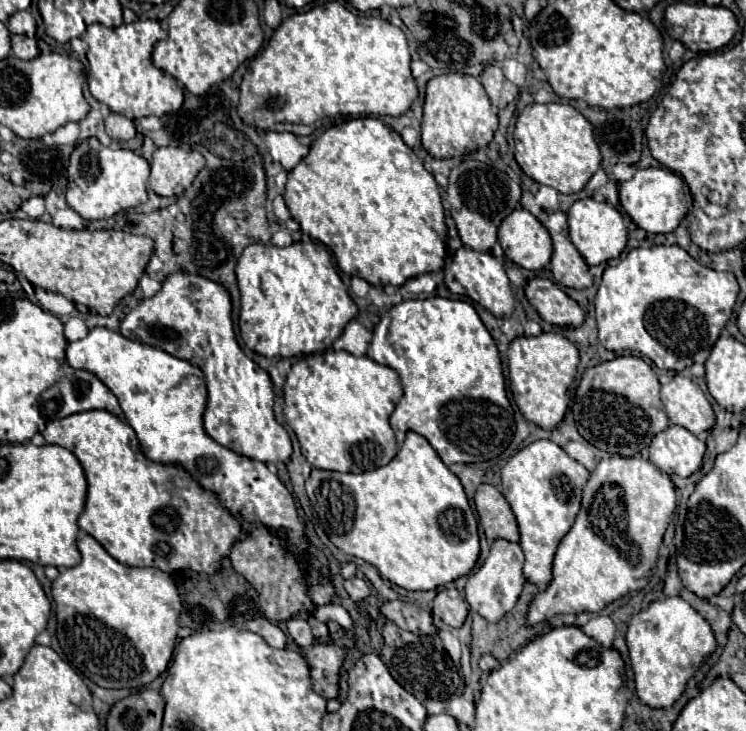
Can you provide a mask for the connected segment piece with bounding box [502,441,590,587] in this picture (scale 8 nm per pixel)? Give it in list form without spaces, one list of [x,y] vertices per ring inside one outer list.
[[[534,441],[520,449],[502,469],[502,495],[512,507],[518,529],[520,547],[524,551],[524,577],[540,587],[552,581],[552,561],[560,539],[572,527],[578,511],[582,487],[588,479],[584,465],[568,457],[562,447],[552,441]]]

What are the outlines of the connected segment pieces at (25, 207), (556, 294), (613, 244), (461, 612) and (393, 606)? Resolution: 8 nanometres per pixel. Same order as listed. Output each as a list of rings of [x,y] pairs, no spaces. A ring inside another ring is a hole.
[[[43,196],[32,197],[22,203],[22,210],[30,219],[40,219],[45,210],[45,198]]]
[[[532,279],[524,287],[526,299],[538,311],[538,315],[556,327],[580,327],[584,323],[584,311],[550,279]]]
[[[590,197],[576,201],[568,211],[568,227],[570,227],[572,243],[576,245],[576,249],[580,251],[580,255],[584,257],[584,261],[590,267],[616,259],[622,253],[622,249],[626,247],[628,233],[622,223],[622,215],[608,203],[598,203]]]
[[[450,587],[450,589],[440,589],[436,599],[434,599],[434,617],[442,619],[450,627],[462,627],[468,615],[468,603],[460,597],[460,593]]]
[[[388,601],[380,607],[380,611],[390,623],[396,623],[400,629],[406,629],[414,635],[432,635],[434,637],[438,633],[432,615],[424,609],[420,609],[416,603]]]

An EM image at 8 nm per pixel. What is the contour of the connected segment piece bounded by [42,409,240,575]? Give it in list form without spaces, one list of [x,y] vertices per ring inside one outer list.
[[[100,409],[74,413],[70,417],[50,421],[42,435],[48,443],[60,445],[78,457],[88,479],[86,507],[78,525],[98,539],[98,543],[102,543],[102,547],[106,547],[106,551],[120,563],[130,567],[156,567],[166,573],[192,569],[196,573],[212,575],[220,567],[218,561],[230,553],[230,547],[240,533],[238,521],[218,503],[214,493],[206,493],[182,467],[152,463],[146,459],[140,451],[134,429],[122,423],[116,415]]]

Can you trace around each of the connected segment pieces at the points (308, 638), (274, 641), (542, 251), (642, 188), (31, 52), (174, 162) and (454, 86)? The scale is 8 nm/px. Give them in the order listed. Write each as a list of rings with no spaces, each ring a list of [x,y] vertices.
[[[290,619],[290,621],[286,623],[286,627],[288,627],[288,633],[292,635],[292,639],[294,639],[302,649],[306,649],[306,647],[310,647],[310,645],[314,643],[314,637],[312,637],[312,633],[310,633],[310,625],[308,625],[306,621],[302,621],[302,619]]]
[[[266,617],[250,619],[248,621],[248,629],[254,631],[254,633],[258,633],[270,647],[276,647],[276,649],[284,649],[286,647],[286,635],[284,635],[284,631],[274,621],[268,621]]]
[[[526,209],[512,211],[498,229],[506,259],[522,269],[538,271],[550,263],[552,239],[546,227]]]
[[[638,169],[630,181],[620,185],[620,203],[632,221],[646,233],[672,233],[680,221],[686,217],[684,203],[684,183],[678,175],[668,169]]]
[[[12,35],[12,55],[18,59],[34,59],[40,55],[35,38],[26,35]]]
[[[158,147],[150,167],[150,189],[162,197],[174,197],[182,195],[192,185],[198,171],[204,167],[204,159],[198,151]]]
[[[440,75],[428,81],[422,117],[422,147],[434,159],[462,157],[486,147],[494,139],[498,117],[490,99],[476,77],[470,75]]]

